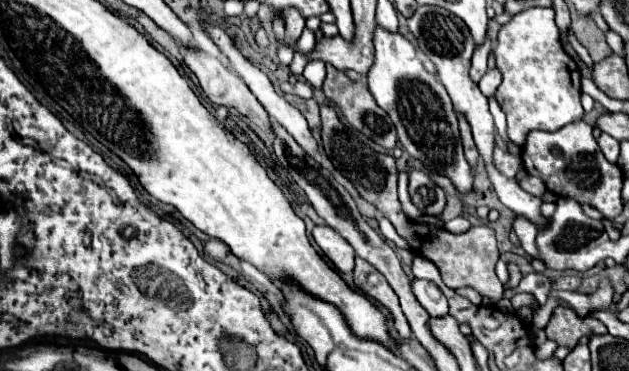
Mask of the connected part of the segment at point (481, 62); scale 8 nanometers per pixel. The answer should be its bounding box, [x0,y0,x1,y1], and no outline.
[469,39,491,83]

